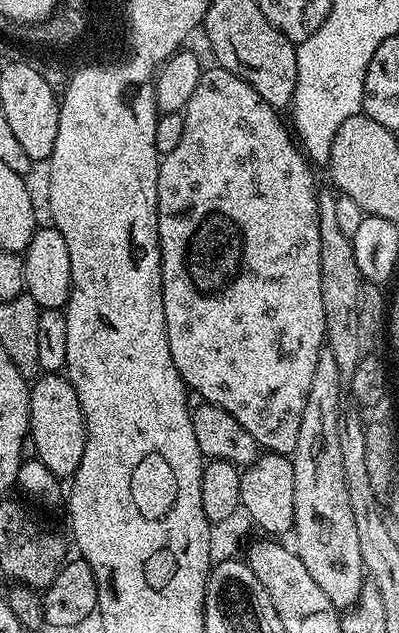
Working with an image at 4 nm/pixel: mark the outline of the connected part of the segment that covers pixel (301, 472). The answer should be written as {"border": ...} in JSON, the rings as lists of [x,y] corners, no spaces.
{"border":[[[330,348],[321,350],[310,392],[306,392],[306,408],[302,408],[302,424],[298,424],[298,444],[294,444],[291,454],[294,468],[294,520],[291,533],[296,534],[294,549],[302,564],[310,572],[310,577],[318,583],[318,588],[330,596],[330,604],[343,612],[358,600],[366,584],[366,571],[362,560],[362,548],[358,548],[358,531],[354,525],[354,512],[350,509],[350,495],[346,492],[346,472],[342,472],[342,444],[340,443],[340,397],[346,394],[346,380],[338,372],[338,363]]]}

